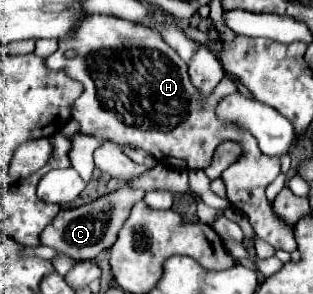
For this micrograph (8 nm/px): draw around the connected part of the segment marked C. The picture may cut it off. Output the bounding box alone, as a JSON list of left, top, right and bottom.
[41,185,145,259]

